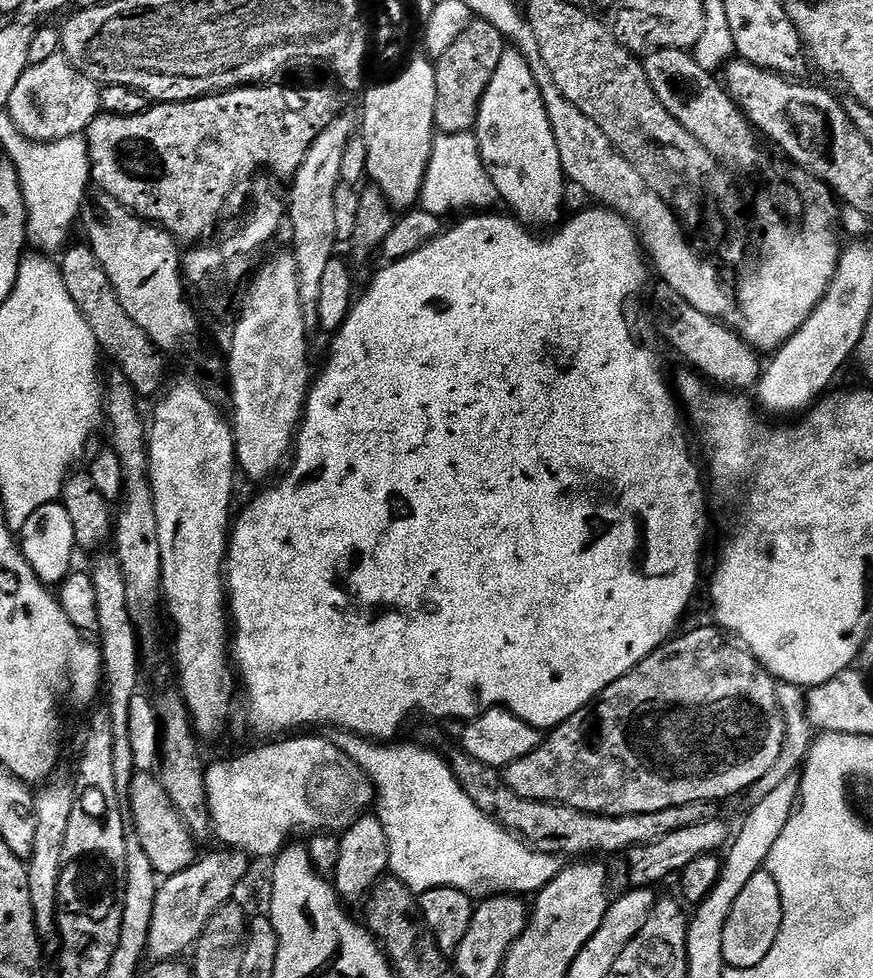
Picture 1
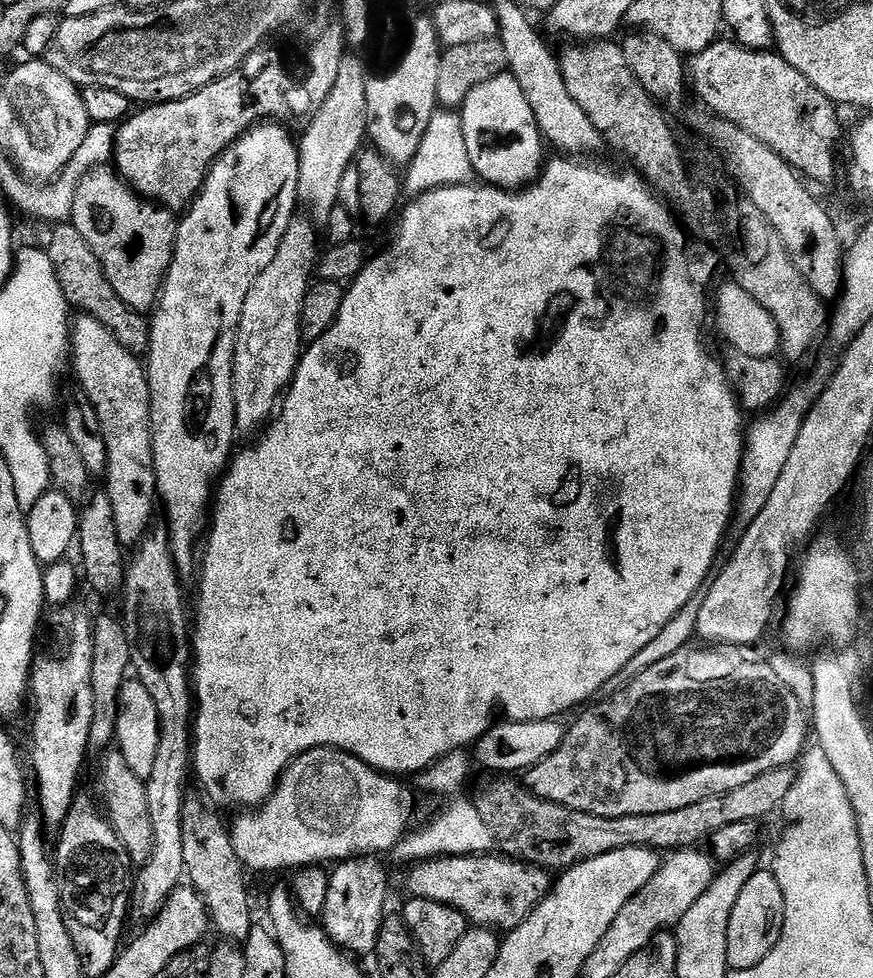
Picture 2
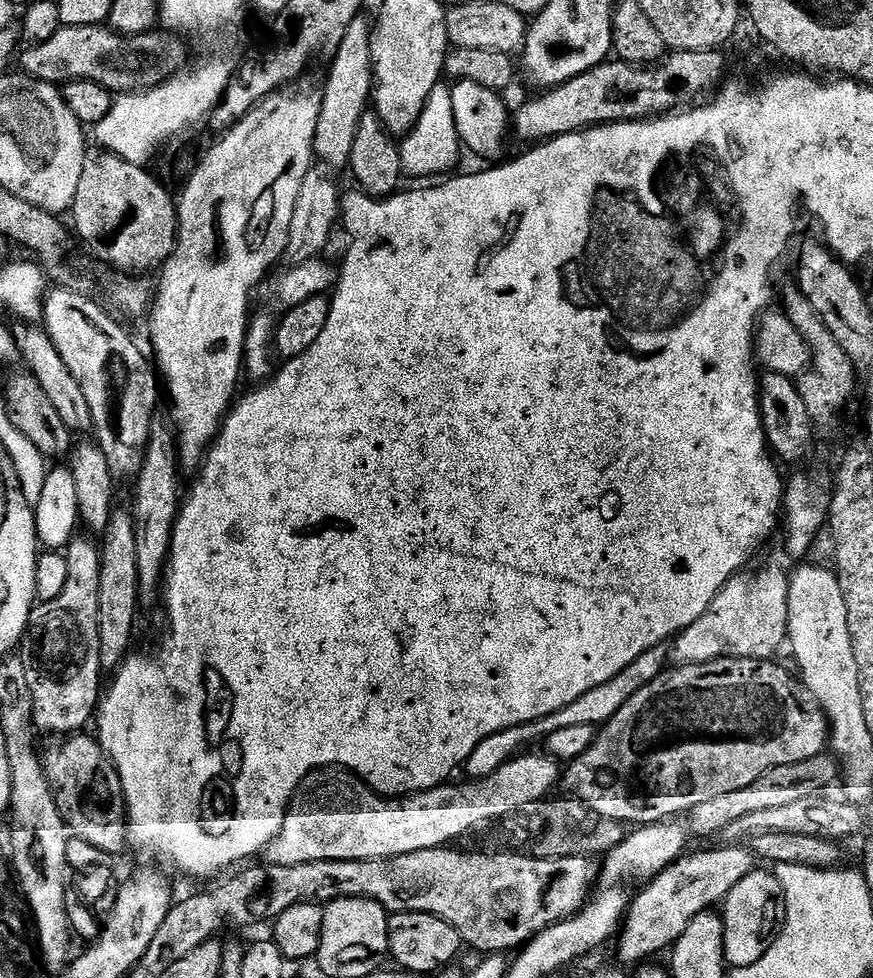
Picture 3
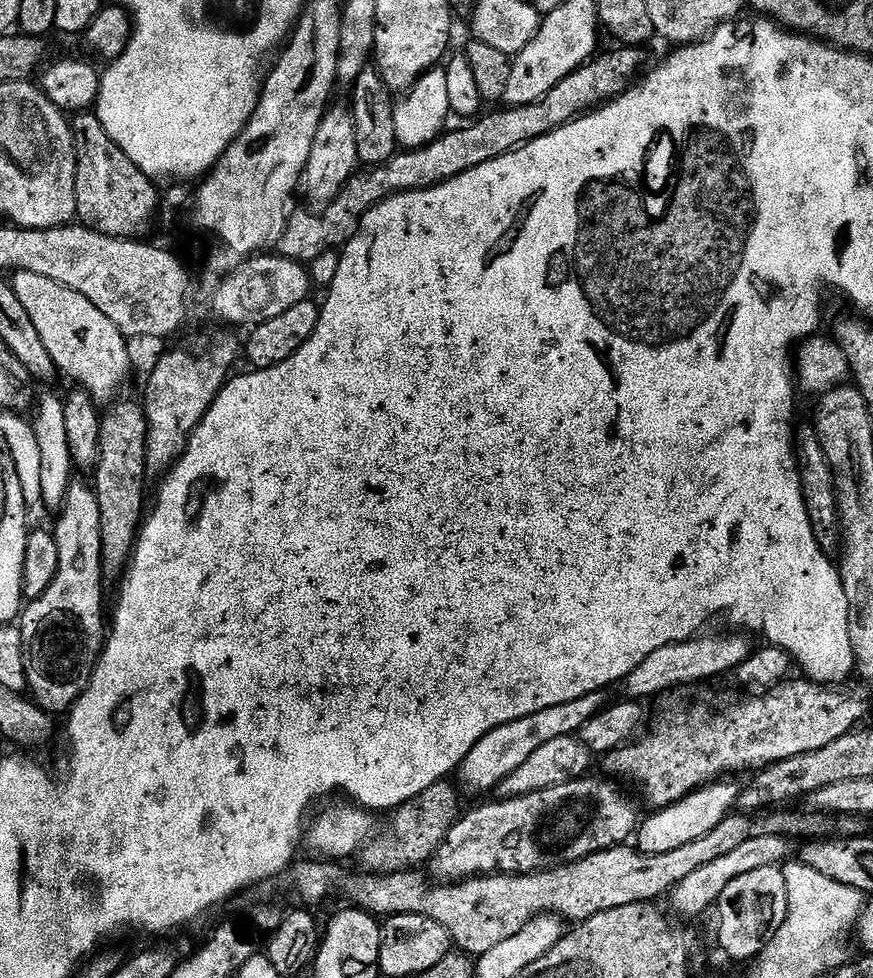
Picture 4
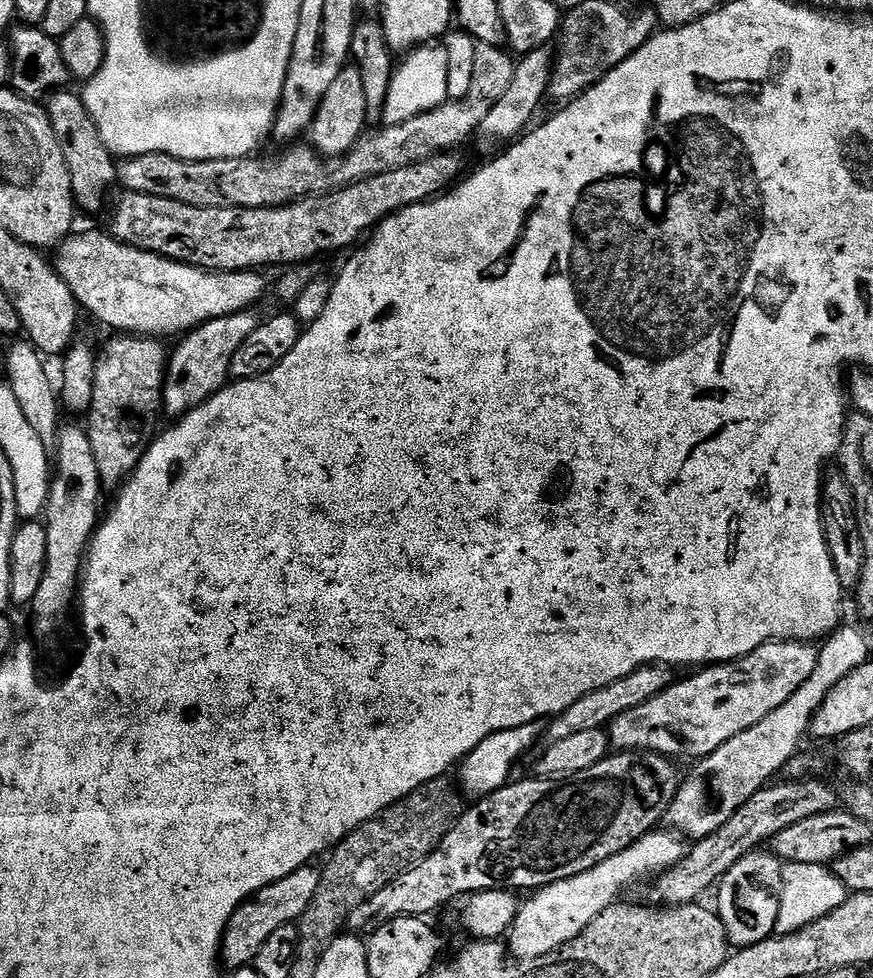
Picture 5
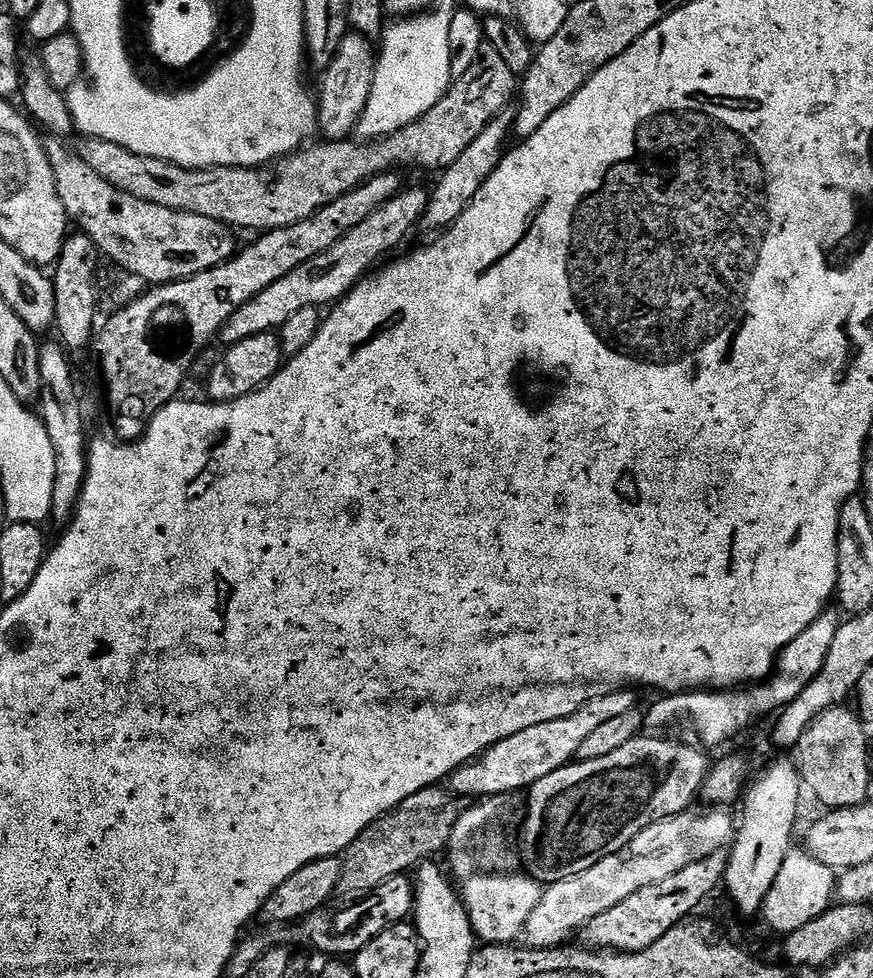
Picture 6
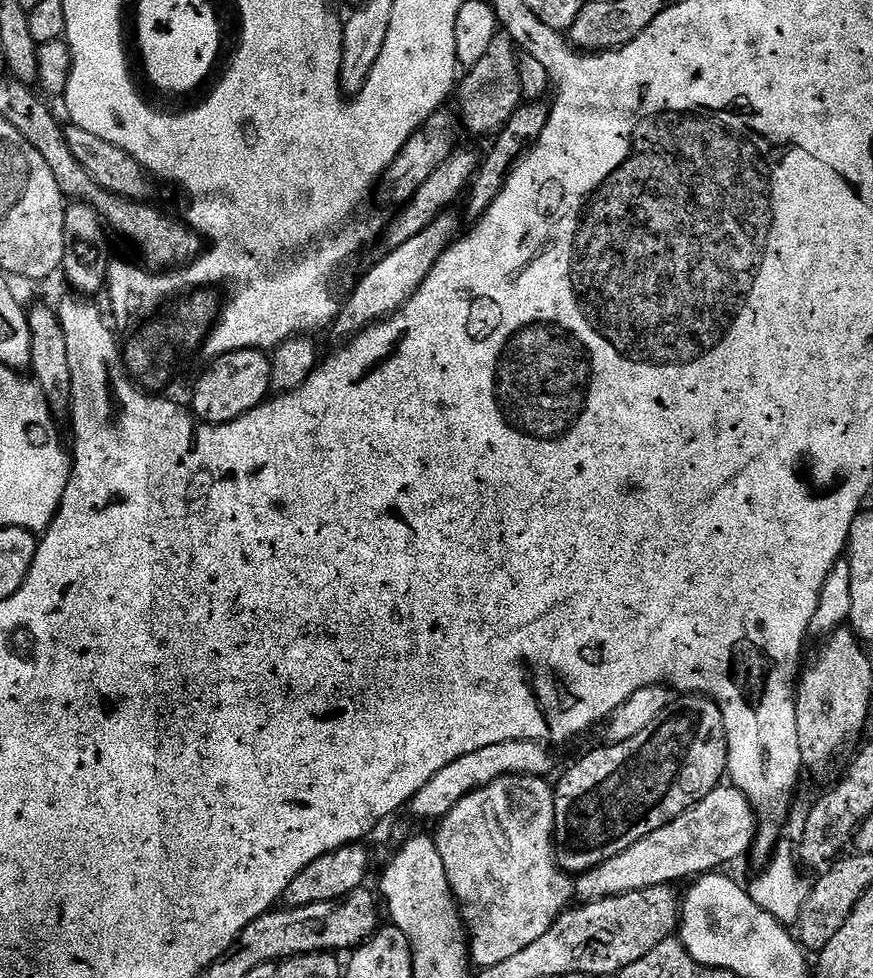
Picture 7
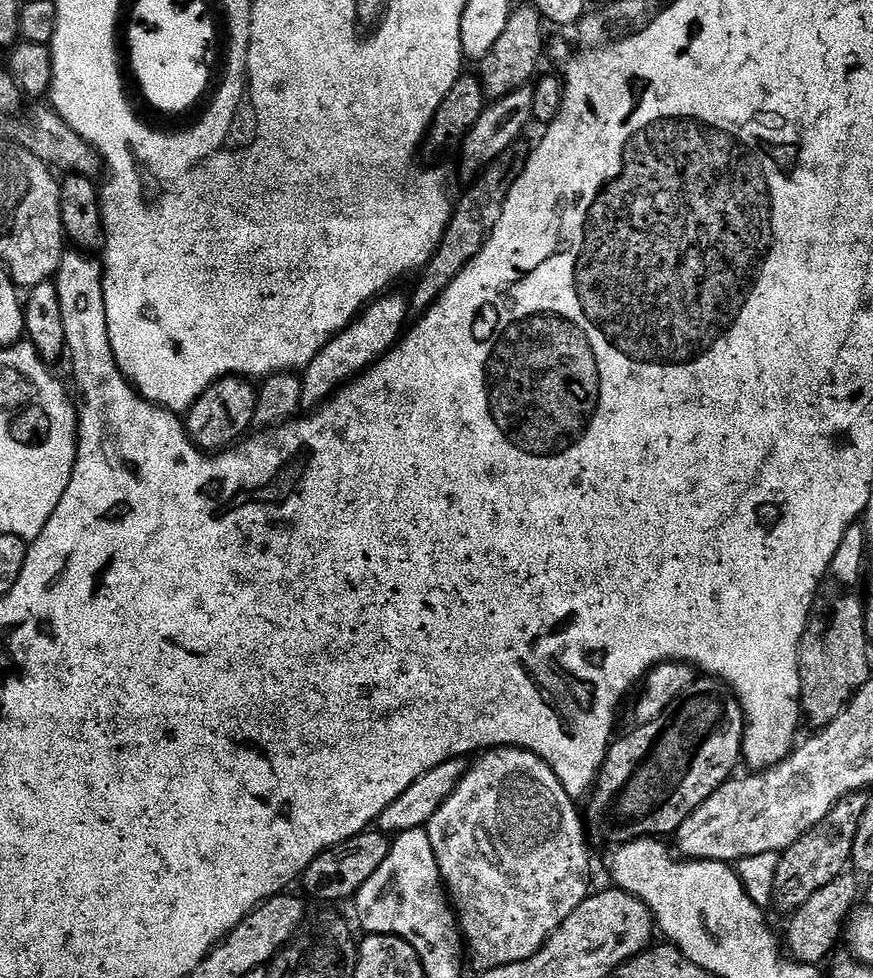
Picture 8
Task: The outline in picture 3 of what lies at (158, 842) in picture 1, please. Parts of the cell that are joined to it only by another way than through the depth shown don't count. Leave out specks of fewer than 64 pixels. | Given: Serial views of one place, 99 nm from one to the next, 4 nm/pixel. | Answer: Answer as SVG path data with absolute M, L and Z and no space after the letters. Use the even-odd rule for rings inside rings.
M68 734L53 739L56 741L42 752L44 773L69 829L98 850L115 854L123 844L129 843L122 782L99 739L92 734L84 735L88 734Z

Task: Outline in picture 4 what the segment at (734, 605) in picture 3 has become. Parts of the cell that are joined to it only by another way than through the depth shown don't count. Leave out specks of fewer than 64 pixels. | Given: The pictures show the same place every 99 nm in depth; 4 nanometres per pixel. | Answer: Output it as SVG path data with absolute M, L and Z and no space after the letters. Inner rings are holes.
M700 634L691 640L684 640L681 644L671 644L662 650L654 650L654 654L650 654L650 658L646 658L646 662L638 665L634 671L629 674L622 682L622 688L625 688L627 699L637 702L648 702L648 699L659 698L677 688L685 686L700 686L705 682L712 682L715 676L724 676L735 673L742 662L746 662L752 655L753 645L748 645L749 637L744 634L736 634L740 636L708 636L709 634Z

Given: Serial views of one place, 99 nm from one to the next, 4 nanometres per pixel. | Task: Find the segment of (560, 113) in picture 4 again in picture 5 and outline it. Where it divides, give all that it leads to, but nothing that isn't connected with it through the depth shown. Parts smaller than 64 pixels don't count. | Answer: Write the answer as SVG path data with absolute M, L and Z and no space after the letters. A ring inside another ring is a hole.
M456 150L439 152L422 162L414 162L412 166L402 166L402 170L390 170L386 174L359 180L336 192L308 196L305 200L295 200L293 204L283 204L281 208L199 208L186 206L186 202L174 202L174 198L154 198L150 194L125 191L124 197L117 202L116 209L112 212L110 232L123 244L165 256L174 262L205 268L207 272L246 272L264 270L267 264L306 264L315 261L315 256L340 252L348 247L351 249L360 235L363 237L371 233L387 216L401 212L403 208L425 203L451 189L462 176L460 167L464 160L460 154Z

